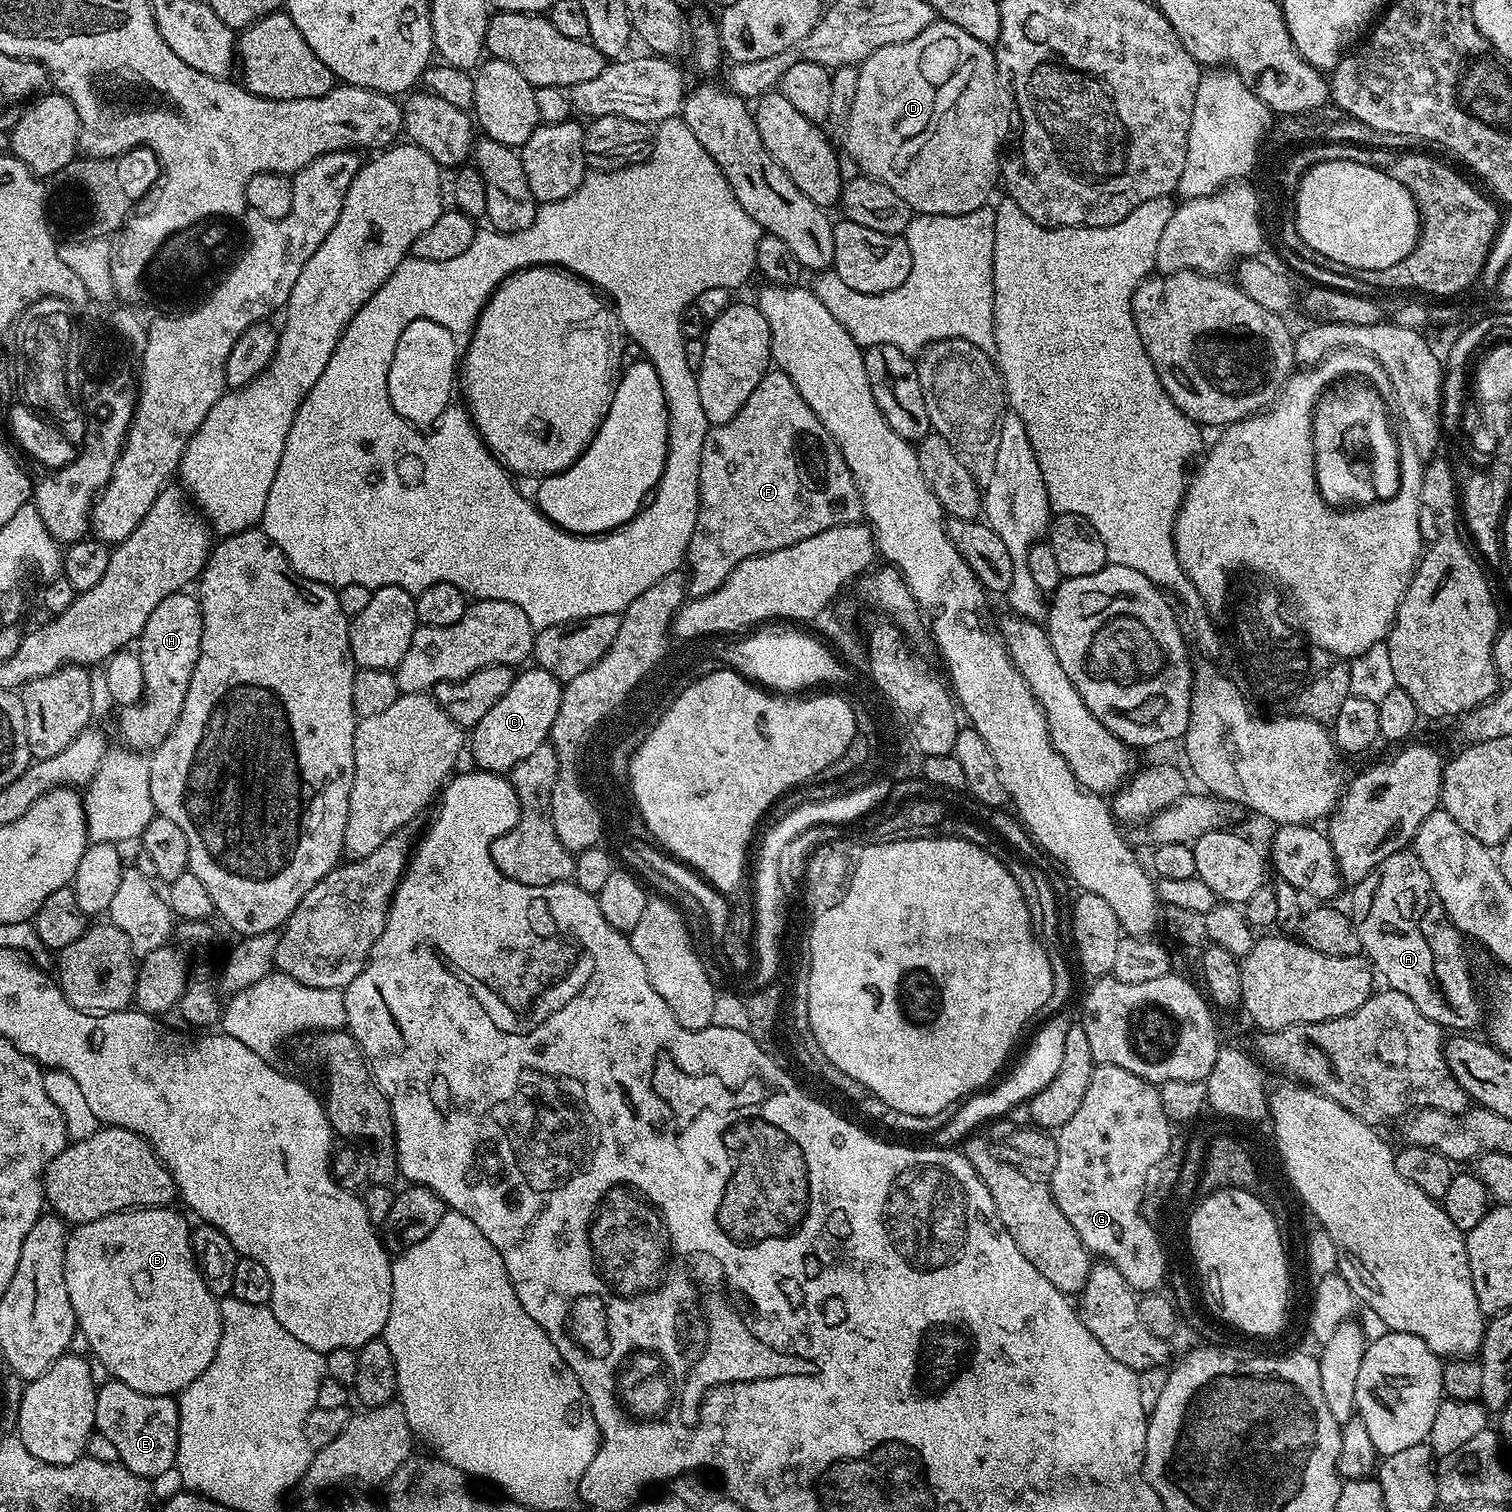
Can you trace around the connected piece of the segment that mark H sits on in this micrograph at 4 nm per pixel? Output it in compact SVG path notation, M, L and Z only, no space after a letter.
M181 590L162 598L154 606L154 614L146 618L146 626L138 638L138 655L144 675L144 695L137 704L121 707L120 724L124 732L140 750L155 750L169 736L182 714L186 690L198 662L202 646L202 618L200 601Z

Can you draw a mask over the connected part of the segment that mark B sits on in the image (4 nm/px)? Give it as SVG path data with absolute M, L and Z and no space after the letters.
M165 1206L162 1208L129 1208L127 1212L115 1212L106 1218L98 1218L94 1222L86 1222L85 1224L75 1225L68 1233L68 1245L66 1246L66 1262L64 1263L64 1273L66 1274L66 1290L70 1294L70 1306L74 1306L74 1314L76 1315L76 1327L79 1335L84 1336L84 1340L88 1343L88 1348L93 1352L94 1360L101 1363L105 1367L107 1375L113 1380L121 1380L126 1386L130 1386L130 1390L138 1390L138 1394L154 1394L155 1396L171 1396L184 1391L186 1386L190 1386L190 1382L194 1382L194 1378L198 1378L198 1374L202 1374L202 1370L206 1370L206 1366L210 1366L210 1362L214 1362L214 1354L218 1350L218 1342L222 1338L222 1318L220 1317L220 1300L212 1295L210 1290L206 1290L206 1282L202 1282L202 1274L196 1265L196 1259L192 1253L192 1238L190 1235L190 1224L187 1224L178 1213L175 1207Z

